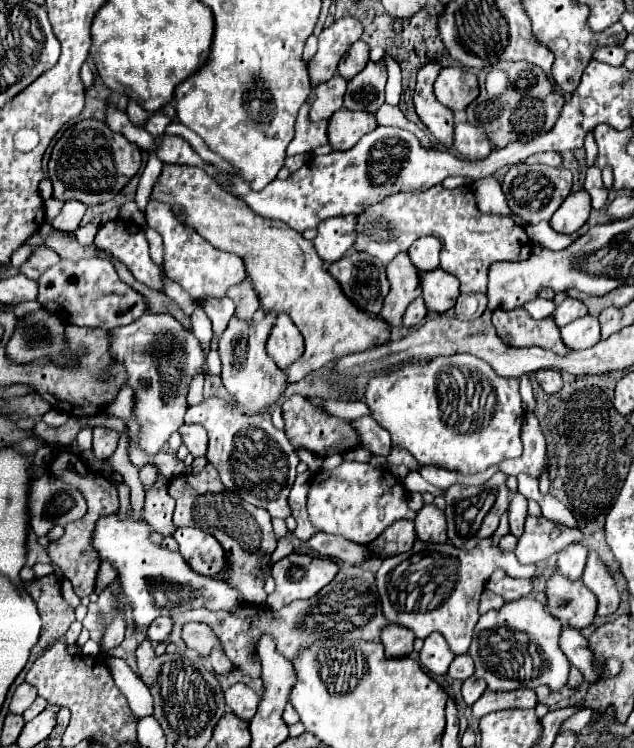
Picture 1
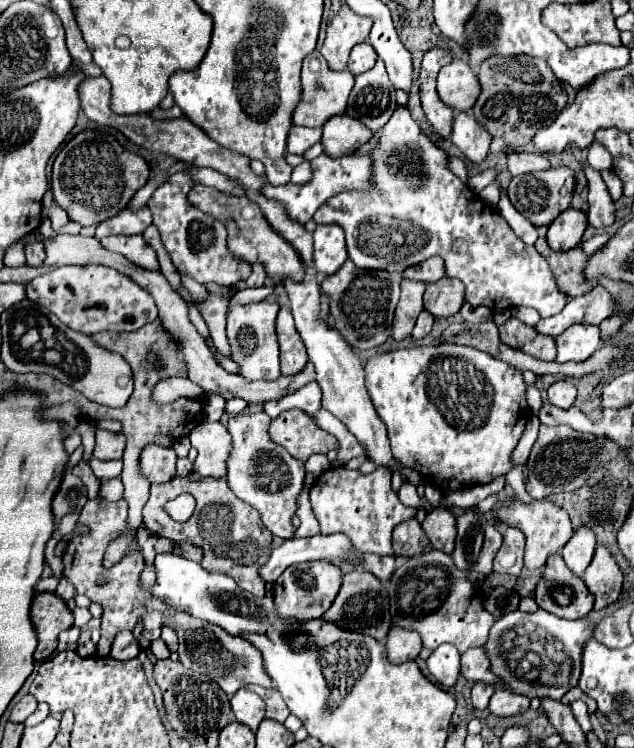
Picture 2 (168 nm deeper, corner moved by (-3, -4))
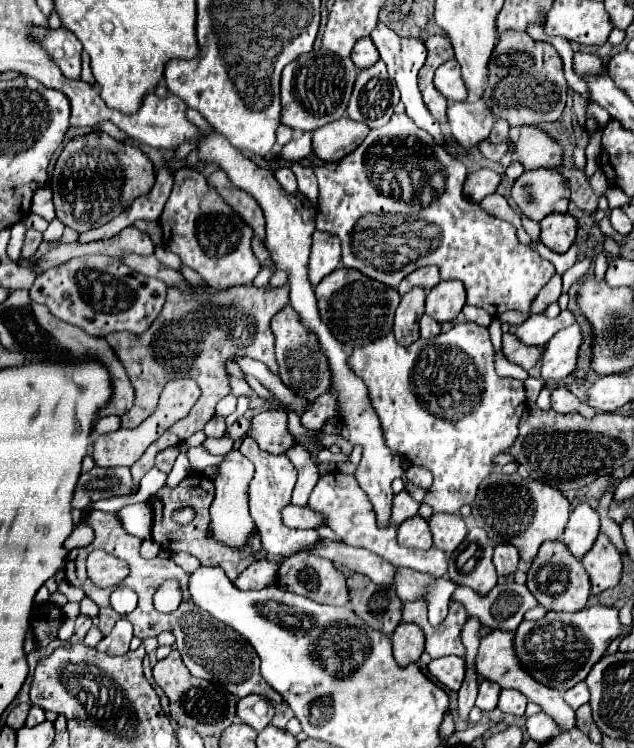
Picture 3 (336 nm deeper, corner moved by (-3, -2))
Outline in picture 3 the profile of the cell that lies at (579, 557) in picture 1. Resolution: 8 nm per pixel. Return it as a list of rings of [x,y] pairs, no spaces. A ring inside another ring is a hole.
[[[578,504],[564,530],[564,544],[574,552],[574,556],[582,558],[594,544],[596,536],[600,534],[600,516],[598,512],[588,504]]]

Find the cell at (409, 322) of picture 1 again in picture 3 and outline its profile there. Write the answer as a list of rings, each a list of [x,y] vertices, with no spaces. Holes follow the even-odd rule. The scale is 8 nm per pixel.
[[[424,314],[422,320],[420,320],[420,336],[422,338],[434,338],[438,334],[440,334],[440,324]]]

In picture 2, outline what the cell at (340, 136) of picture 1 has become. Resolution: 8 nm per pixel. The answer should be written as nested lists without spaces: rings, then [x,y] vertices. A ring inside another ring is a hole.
[[[340,114],[340,116],[332,116],[324,124],[322,146],[328,156],[342,158],[346,154],[356,152],[370,138],[372,138],[372,132],[360,120],[348,114]]]

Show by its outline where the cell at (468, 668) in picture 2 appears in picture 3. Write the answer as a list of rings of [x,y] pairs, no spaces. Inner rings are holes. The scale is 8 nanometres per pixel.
[[[494,628],[488,636],[482,638],[480,642],[480,652],[476,656],[476,670],[486,678],[486,680],[492,680],[496,684],[500,684],[502,688],[514,688],[518,692],[522,692],[528,700],[536,702],[542,706],[542,710],[552,716],[556,720],[556,724],[560,726],[562,732],[570,730],[576,726],[576,716],[574,716],[574,710],[564,702],[564,698],[560,696],[560,692],[552,690],[552,688],[546,688],[544,684],[536,682],[520,664],[518,656],[516,656],[516,650],[514,650],[514,634],[508,632],[508,630],[500,630],[500,628]]]

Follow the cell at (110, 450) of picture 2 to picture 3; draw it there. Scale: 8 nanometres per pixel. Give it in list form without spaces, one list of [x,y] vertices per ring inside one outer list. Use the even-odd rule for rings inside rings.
[[[172,380],[164,386],[164,392],[160,396],[158,408],[152,416],[148,416],[138,428],[134,430],[116,430],[112,434],[102,434],[96,438],[94,442],[94,452],[92,458],[96,462],[96,466],[132,466],[142,454],[144,450],[156,442],[172,424],[176,424],[178,420],[182,420],[184,416],[188,416],[188,412],[192,410],[192,406],[196,404],[196,400],[200,398],[200,388],[194,380]]]

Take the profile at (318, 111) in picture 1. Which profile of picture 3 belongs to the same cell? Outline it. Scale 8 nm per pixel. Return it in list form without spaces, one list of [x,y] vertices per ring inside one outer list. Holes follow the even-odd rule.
[[[310,52],[300,54],[296,60],[292,60],[282,70],[282,114],[280,122],[292,130],[302,132],[314,132],[316,128],[340,120],[346,112],[354,80],[356,80],[358,68],[350,58],[332,58],[332,56],[316,56]]]

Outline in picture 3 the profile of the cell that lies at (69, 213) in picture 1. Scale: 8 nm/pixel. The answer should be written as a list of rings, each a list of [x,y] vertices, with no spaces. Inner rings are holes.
[[[54,218],[50,224],[48,224],[48,228],[46,228],[46,232],[44,232],[44,242],[58,242],[60,238],[62,238],[62,232],[64,232],[64,224],[58,220],[58,218]]]

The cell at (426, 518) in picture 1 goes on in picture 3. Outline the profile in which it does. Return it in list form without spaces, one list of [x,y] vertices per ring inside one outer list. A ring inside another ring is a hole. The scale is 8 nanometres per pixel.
[[[432,514],[428,524],[434,536],[434,546],[446,554],[452,554],[456,546],[460,546],[460,542],[468,536],[468,528],[458,514]]]

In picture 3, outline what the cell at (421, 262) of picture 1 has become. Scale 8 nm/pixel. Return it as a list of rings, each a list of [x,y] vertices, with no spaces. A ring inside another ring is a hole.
[[[424,266],[424,268],[418,268],[416,272],[408,274],[400,286],[398,286],[398,292],[400,296],[404,296],[406,292],[410,292],[412,288],[424,288],[424,290],[430,290],[434,288],[436,284],[440,282],[440,274],[438,274],[438,268],[436,266]]]

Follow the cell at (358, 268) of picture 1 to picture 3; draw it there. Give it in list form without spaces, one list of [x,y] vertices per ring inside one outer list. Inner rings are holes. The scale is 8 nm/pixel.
[[[338,268],[326,278],[322,278],[314,292],[318,300],[320,320],[330,328],[334,338],[340,340],[348,350],[352,350],[354,346],[370,344],[392,330],[394,312],[400,302],[398,290],[392,290],[376,280],[368,280],[368,276],[356,270]]]

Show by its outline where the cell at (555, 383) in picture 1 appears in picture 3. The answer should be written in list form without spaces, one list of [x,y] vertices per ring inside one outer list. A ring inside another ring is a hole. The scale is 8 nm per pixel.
[[[556,388],[552,392],[552,398],[550,398],[550,406],[554,412],[558,414],[572,414],[572,412],[578,412],[582,414],[584,418],[592,418],[596,414],[594,408],[590,408],[588,404],[580,402],[568,388]]]

